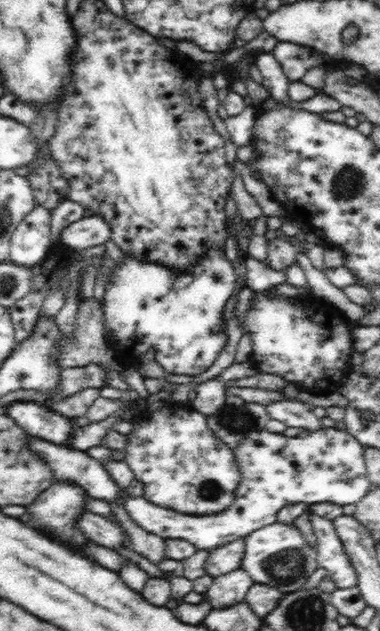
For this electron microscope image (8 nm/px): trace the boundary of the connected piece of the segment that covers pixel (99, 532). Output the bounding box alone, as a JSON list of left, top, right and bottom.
[76,511,125,549]

